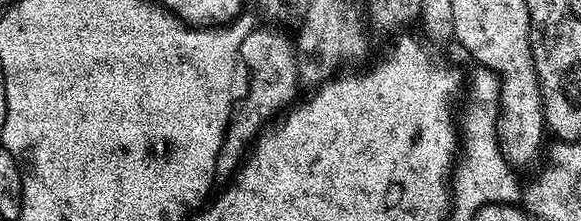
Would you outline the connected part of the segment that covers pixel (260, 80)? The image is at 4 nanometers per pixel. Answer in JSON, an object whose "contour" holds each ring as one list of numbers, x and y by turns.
{"contour":[[257,25,256,29,250,32,250,36,242,40,240,61,243,69,248,69,248,91,240,103,237,101,233,105,228,119,228,130,224,133,224,143,216,161,216,169,222,174,224,172,230,174,237,169,245,155,246,144,251,143,269,123,273,115,278,112,275,110,284,105,287,107,297,97,296,86,298,87,300,82,297,51,293,39,291,37,288,39,282,31,275,30,272,26]]}

